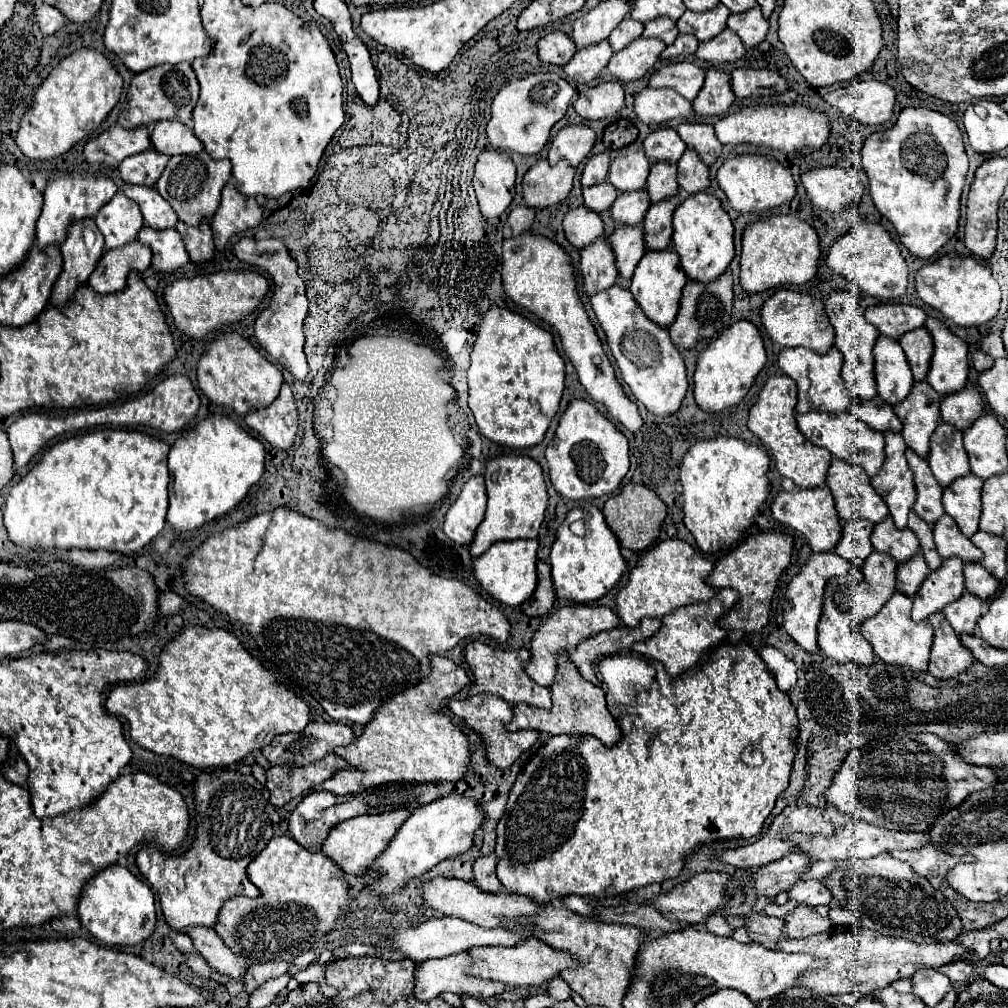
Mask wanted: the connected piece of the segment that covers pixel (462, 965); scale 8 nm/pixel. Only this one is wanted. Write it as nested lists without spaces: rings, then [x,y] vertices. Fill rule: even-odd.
[[[466,952],[462,954],[452,954],[446,958],[434,958],[418,964],[416,968],[416,986],[414,986],[414,998],[418,1000],[432,1000],[444,992],[456,992],[456,994],[468,994],[474,998],[488,998],[488,996],[498,996],[506,986],[502,982],[494,980],[482,980],[470,976],[466,970],[470,968],[470,956]]]

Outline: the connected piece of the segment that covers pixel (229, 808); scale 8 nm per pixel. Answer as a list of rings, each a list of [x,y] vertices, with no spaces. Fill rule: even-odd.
[[[134,744],[132,750],[136,752],[136,758],[130,760],[130,766],[136,764],[142,772],[174,786],[196,814],[196,836],[186,852],[176,856],[152,850],[152,846],[142,846],[136,852],[138,870],[158,892],[164,918],[172,930],[186,932],[192,924],[212,928],[224,900],[234,896],[258,898],[260,890],[248,880],[246,868],[274,836],[274,824],[280,822],[280,816],[270,804],[268,790],[254,776],[244,776],[228,768],[202,772],[184,762],[176,762],[174,758],[156,756]]]

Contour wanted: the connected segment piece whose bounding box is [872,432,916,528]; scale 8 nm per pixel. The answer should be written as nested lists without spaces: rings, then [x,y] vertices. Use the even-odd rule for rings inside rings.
[[[884,432],[884,436],[886,436],[886,460],[882,470],[872,478],[872,486],[888,504],[894,524],[898,528],[906,528],[908,512],[916,502],[914,474],[904,456],[906,442],[902,434]]]

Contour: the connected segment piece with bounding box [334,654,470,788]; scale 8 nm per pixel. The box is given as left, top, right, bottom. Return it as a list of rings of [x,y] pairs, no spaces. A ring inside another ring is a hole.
[[[430,656],[432,672],[420,684],[382,702],[376,718],[364,726],[364,732],[350,744],[334,750],[350,768],[362,774],[362,786],[386,782],[456,782],[464,776],[470,762],[470,740],[442,712],[442,704],[458,694],[470,680],[466,672],[444,656]]]

